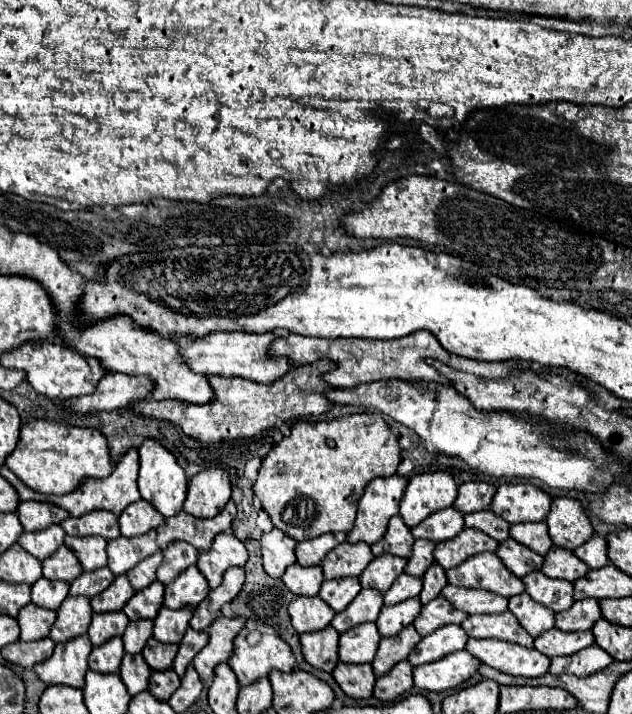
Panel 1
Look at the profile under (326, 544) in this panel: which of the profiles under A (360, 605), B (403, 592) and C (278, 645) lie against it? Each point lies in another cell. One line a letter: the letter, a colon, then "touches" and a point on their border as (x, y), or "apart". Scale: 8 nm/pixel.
A: apart
B: apart
C: apart

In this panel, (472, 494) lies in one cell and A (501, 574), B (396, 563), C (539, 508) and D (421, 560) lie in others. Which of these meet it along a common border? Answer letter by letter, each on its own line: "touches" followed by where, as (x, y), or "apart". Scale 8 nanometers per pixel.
A: apart
B: apart
C: touches (492, 496)
D: apart

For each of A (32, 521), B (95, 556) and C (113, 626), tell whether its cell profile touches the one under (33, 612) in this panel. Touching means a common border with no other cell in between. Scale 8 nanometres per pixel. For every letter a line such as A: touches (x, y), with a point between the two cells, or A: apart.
A: apart
B: apart
C: apart

